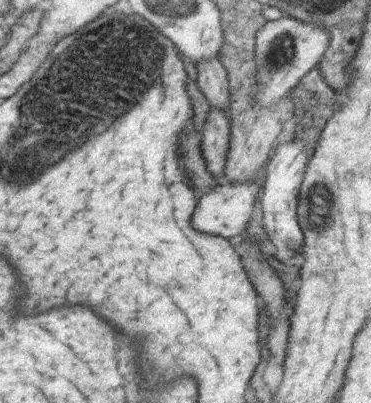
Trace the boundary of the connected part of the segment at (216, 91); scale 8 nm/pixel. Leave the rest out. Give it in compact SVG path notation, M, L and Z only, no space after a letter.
M219 56L209 60L198 62L195 67L198 70L197 84L202 94L209 101L210 106L216 106L225 111L230 118L229 101L231 92L228 90L229 74L219 60Z

